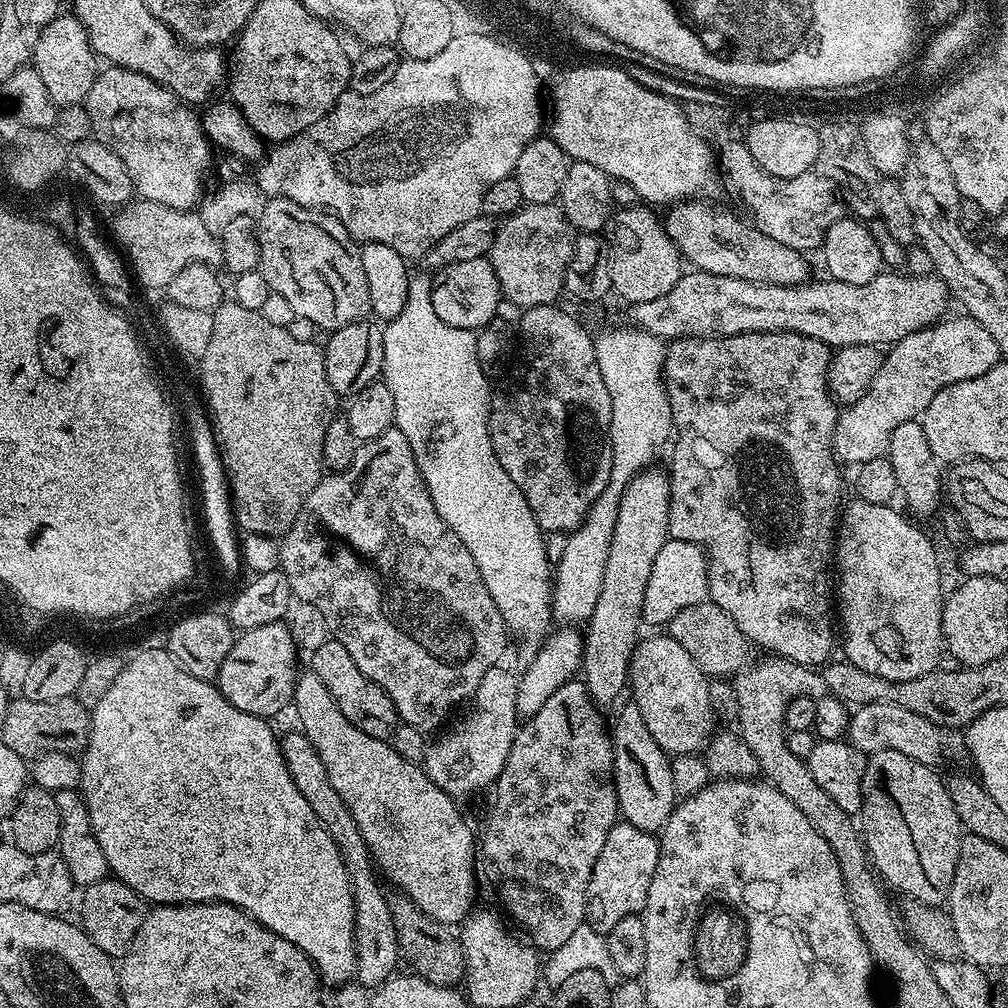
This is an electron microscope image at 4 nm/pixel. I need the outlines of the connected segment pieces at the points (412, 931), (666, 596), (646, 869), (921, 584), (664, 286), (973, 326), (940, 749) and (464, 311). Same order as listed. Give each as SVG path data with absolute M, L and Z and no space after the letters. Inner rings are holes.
M396 890L388 896L390 914L394 918L396 941L400 947L403 963L408 963L415 975L434 982L440 988L450 988L461 983L464 974L464 948L460 945L457 933L451 927L431 920L420 907Z
M669 540L664 543L662 550L658 550L658 558L654 558L654 570L650 570L650 582L646 582L646 602L644 603L644 624L667 625L686 606L701 604L703 600L709 599L708 595L708 557L703 548L694 542L682 542L681 540Z
M618 822L606 834L606 843L594 862L594 870L588 883L587 924L595 932L606 934L622 922L622 918L640 916L646 906L646 894L650 894L650 882L654 879L654 870L658 870L659 839L638 826Z
M856 498L853 499L853 504L845 503L842 508L842 515L839 517L839 527L838 527L838 535L835 540L835 557L834 557L834 568L835 571L838 573L840 571L840 612L838 608L838 620L844 623L844 636L842 632L842 644L844 640L844 652L846 655L847 663L853 664L854 666L858 666L858 670L866 670L866 674L874 674L878 678L886 678L890 682L894 682L897 684L898 682L906 682L910 678L922 678L922 674L926 674L927 672L934 672L937 671L938 665L936 664L940 660L940 652L942 656L942 649L944 648L944 635L942 634L942 610L944 609L944 598L946 595L946 588L943 588L940 585L940 560L936 557L936 548L932 545L932 540L930 537L927 536L926 533L923 532L922 529L919 528L916 523L913 522L903 511L895 512L895 507L886 505L886 504L871 504L870 502L866 502L865 500Z
M648 206L613 211L606 232L608 246L612 249L612 292L628 300L629 305L662 298L662 294L674 290L682 275L678 246L665 230L663 219L651 211L655 212Z
M959 314L953 320L941 319L930 328L906 334L898 343L887 349L880 361L880 369L872 384L858 402L847 405L839 413L832 451L839 463L859 466L878 458L888 451L890 434L902 422L917 419L930 406L930 398L954 382L978 378L996 364L1001 363L1000 347L990 333L977 320Z
M890 702L859 705L848 717L846 739L865 754L898 750L898 754L906 754L906 758L914 758L914 762L929 766L940 766L947 756L952 760L960 760L963 756L965 759L966 756L966 736L963 731L935 724L922 718L922 714L914 714L914 710L906 710L906 706Z
M488 256L447 264L431 277L431 281L434 314L438 314L446 326L483 330L493 323L492 319L502 305L498 274L494 274L494 266Z

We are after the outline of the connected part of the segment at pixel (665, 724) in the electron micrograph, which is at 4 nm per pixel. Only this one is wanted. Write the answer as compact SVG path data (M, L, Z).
M667 634L652 636L649 640L641 639L632 654L628 675L630 692L636 695L634 703L638 710L642 710L642 718L646 718L646 726L650 726L650 734L654 734L654 742L658 742L658 746L662 746L662 750L672 758L703 753L714 732L714 727L712 728L714 713L708 689L710 680L698 666L698 662L694 662L694 658L686 654L686 649L678 646L674 637Z

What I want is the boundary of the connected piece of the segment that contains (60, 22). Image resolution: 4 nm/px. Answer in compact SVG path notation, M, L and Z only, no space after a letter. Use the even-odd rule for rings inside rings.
M75 14L56 15L53 20L42 30L42 34L38 38L38 42L32 51L31 67L38 70L42 82L46 86L46 94L50 94L50 98L58 106L66 104L84 104L90 94L90 86L94 86L98 75L98 57L92 51L92 43L86 34L86 30L82 26L82 22Z

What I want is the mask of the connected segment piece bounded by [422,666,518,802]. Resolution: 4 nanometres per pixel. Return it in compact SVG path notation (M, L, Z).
M504 666L486 670L482 682L478 682L476 695L471 697L472 709L465 714L464 721L441 740L434 741L422 759L423 770L434 786L460 802L463 796L472 796L483 788L491 789L495 785L516 741L517 700L518 680L515 675L512 677Z

